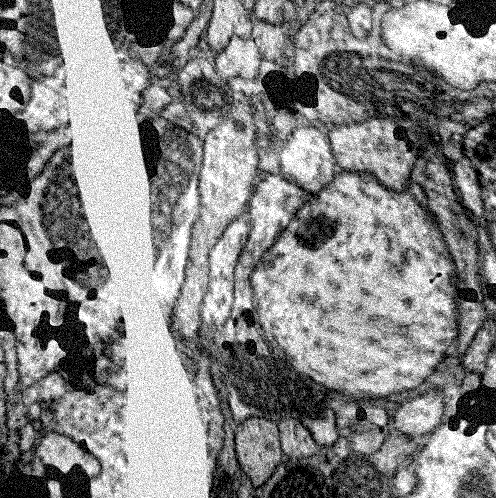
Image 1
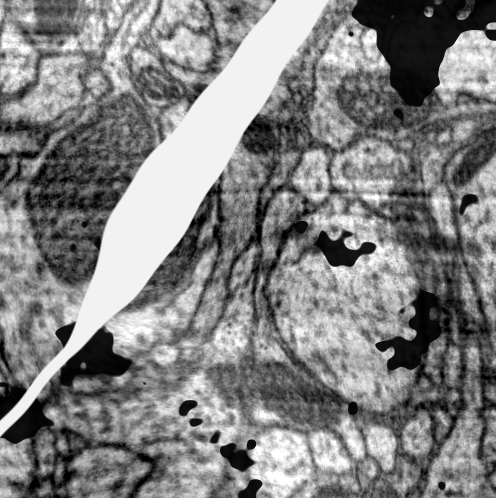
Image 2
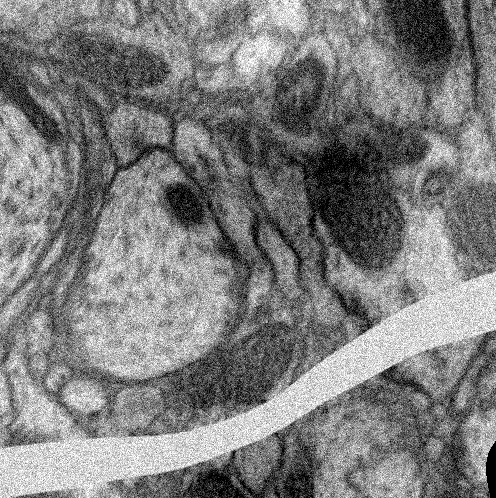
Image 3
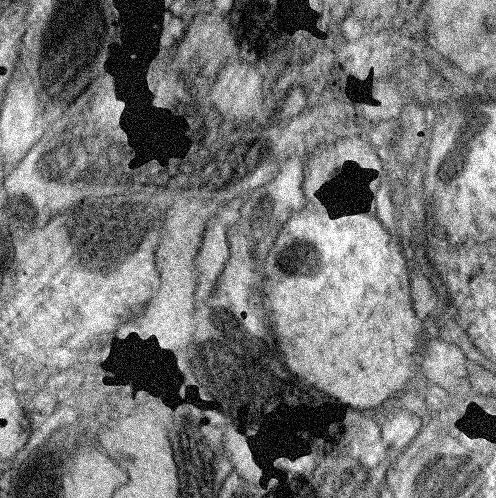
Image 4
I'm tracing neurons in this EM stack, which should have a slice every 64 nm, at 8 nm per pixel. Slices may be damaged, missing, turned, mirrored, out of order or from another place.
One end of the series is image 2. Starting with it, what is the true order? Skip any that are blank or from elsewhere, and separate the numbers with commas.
2, 1, 3, 4

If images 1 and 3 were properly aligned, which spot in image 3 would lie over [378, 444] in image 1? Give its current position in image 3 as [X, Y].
[122, 421]

